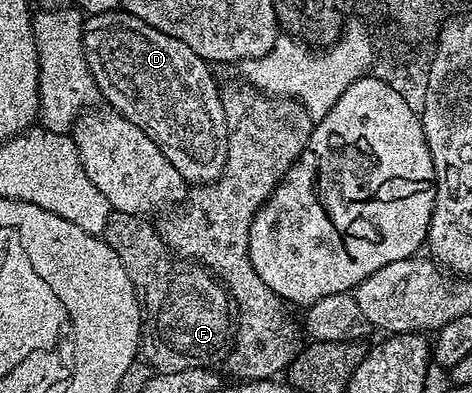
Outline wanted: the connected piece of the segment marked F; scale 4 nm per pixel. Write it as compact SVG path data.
M111 209L108 224L101 237L120 256L120 264L128 272L134 291L142 308L142 337L140 339L140 358L151 366L154 374L171 374L195 370L201 366L213 367L213 362L221 363L232 349L235 319L232 317L232 299L225 286L204 266L179 258L171 252L161 233L141 214L129 214Z

